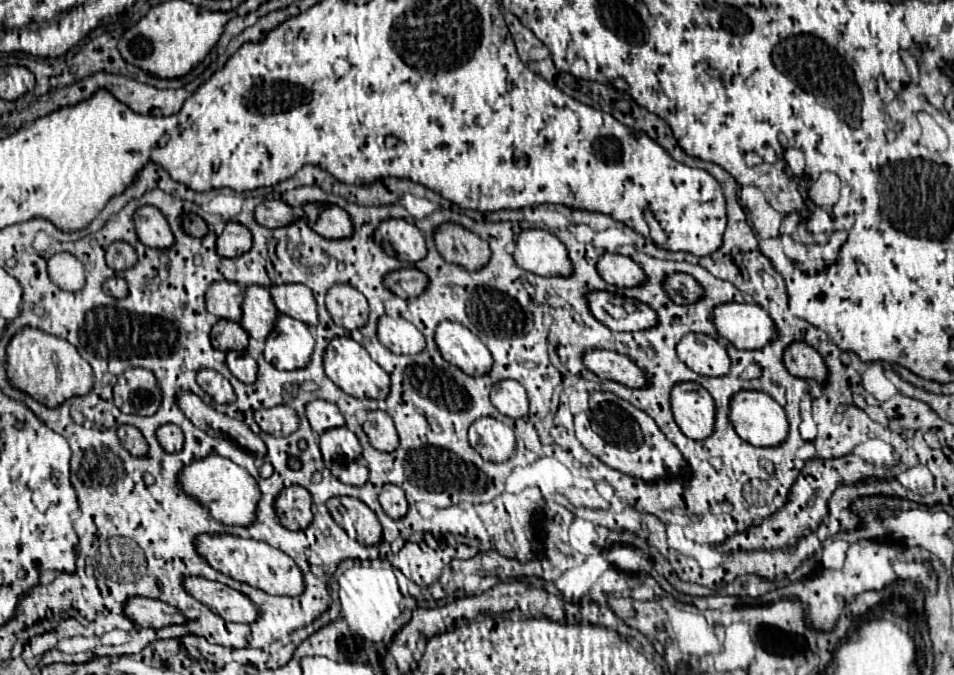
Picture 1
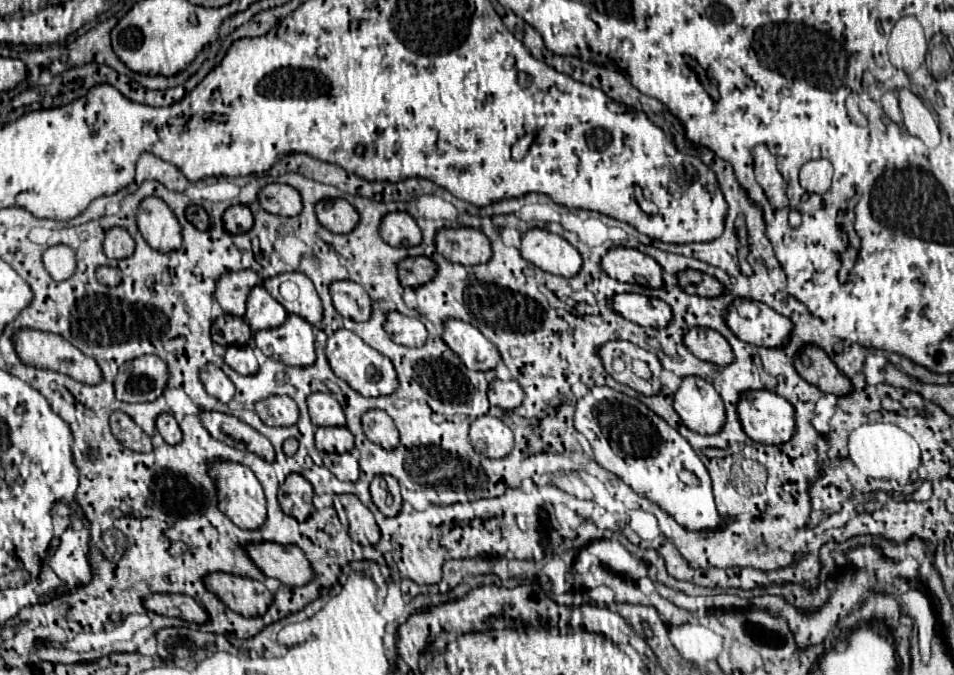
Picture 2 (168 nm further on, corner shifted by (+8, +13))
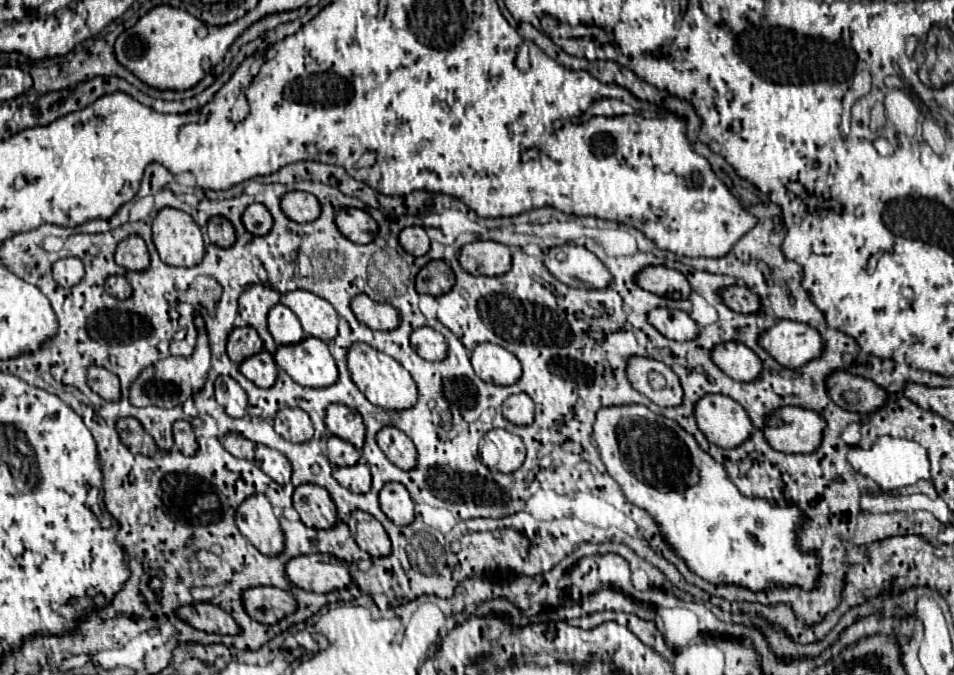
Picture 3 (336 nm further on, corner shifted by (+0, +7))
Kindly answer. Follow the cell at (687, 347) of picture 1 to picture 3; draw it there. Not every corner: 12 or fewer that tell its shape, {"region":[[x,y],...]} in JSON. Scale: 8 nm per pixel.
{"region":[[721,343],[713,363],[735,381],[751,383],[761,359],[743,343]]}

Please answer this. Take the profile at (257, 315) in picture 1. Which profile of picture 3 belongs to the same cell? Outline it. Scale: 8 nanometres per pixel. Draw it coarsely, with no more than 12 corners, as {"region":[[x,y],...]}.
{"region":[[281,303],[269,311],[277,345],[301,343],[297,315]]}

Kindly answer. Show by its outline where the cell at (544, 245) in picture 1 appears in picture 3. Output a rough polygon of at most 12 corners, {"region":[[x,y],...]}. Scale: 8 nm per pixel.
{"region":[[587,247],[547,251],[545,267],[575,289],[605,289],[611,271]]}

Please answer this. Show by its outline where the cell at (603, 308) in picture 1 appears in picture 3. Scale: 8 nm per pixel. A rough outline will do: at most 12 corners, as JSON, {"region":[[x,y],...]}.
{"region":[[655,309],[649,323],[673,341],[691,341],[699,325],[685,311]]}

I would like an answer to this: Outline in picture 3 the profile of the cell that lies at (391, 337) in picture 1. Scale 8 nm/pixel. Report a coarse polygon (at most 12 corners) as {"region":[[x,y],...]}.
{"region":[[431,327],[413,331],[411,345],[427,361],[447,357],[445,337]]}

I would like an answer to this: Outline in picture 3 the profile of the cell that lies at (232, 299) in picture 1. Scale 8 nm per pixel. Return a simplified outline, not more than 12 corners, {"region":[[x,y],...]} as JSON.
{"region":[[249,287],[239,299],[239,315],[263,339],[269,353],[277,343],[267,329],[267,313],[279,293]]}

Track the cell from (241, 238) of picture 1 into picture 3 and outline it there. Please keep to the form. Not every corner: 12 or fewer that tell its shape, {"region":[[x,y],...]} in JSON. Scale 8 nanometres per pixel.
{"region":[[265,205],[245,209],[243,223],[253,235],[267,235],[273,217]]}

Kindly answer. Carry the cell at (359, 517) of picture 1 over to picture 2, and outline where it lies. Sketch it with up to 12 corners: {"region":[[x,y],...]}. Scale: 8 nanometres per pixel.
{"region":[[335,495],[353,541],[375,545],[381,531],[355,495]]}

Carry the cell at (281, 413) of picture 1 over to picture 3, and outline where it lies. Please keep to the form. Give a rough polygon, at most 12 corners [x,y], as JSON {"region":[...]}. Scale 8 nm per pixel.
{"region":[[283,409],[275,431],[291,441],[313,437],[313,423],[303,409]]}

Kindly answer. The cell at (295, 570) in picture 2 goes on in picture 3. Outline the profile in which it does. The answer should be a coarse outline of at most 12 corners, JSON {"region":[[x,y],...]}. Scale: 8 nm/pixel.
{"region":[[301,555],[287,579],[313,593],[351,585],[349,565],[333,555]]}

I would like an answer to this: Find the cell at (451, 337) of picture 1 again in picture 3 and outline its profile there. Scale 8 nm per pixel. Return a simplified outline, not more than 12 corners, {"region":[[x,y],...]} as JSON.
{"region":[[493,343],[473,349],[475,373],[493,385],[521,377],[519,359]]}

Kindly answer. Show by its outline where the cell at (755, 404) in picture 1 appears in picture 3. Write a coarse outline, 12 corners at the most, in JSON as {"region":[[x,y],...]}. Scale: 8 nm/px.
{"region":[[781,407],[765,439],[781,453],[813,453],[825,419],[803,407]]}

